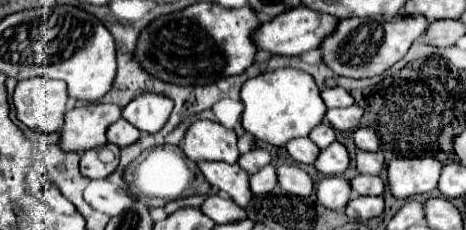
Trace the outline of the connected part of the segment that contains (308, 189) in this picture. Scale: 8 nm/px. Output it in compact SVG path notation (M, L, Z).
M282 164L276 168L276 176L278 176L278 186L294 196L310 196L314 192L314 184L312 178L294 164Z

